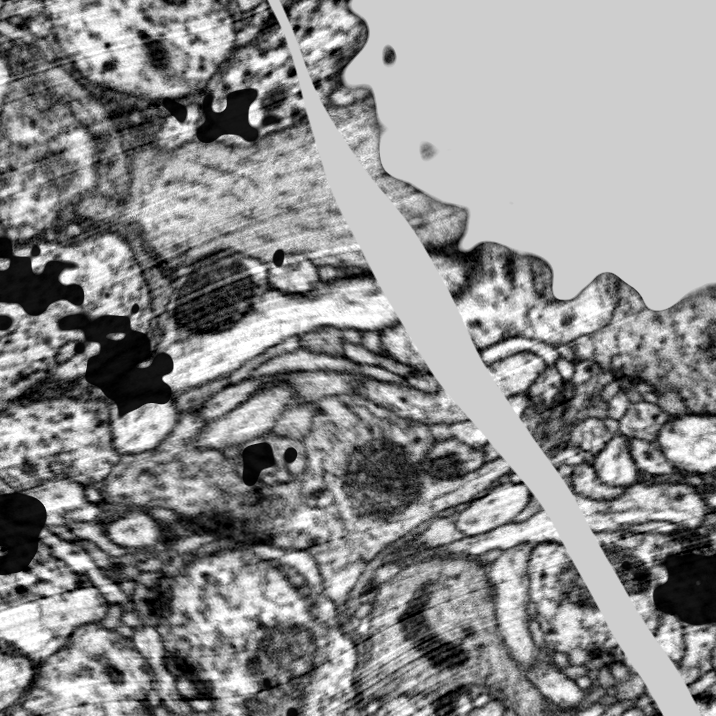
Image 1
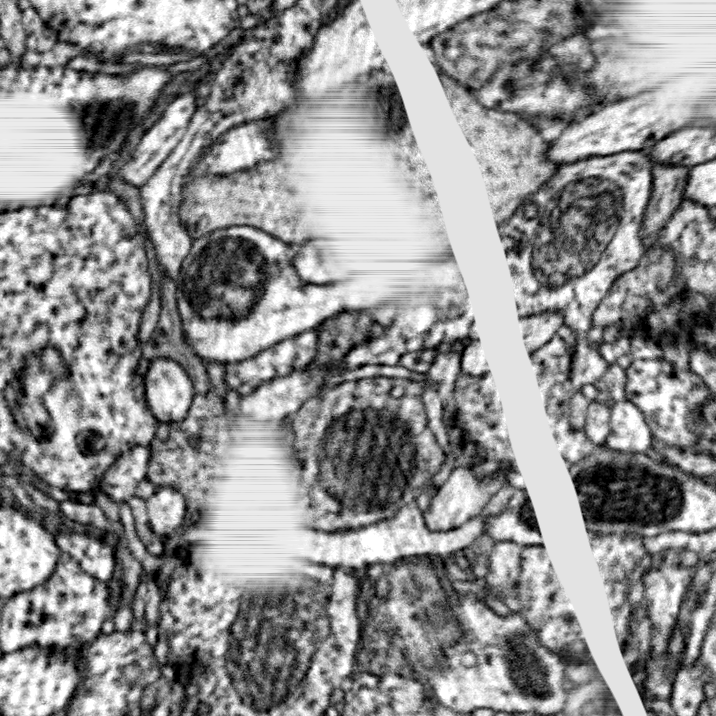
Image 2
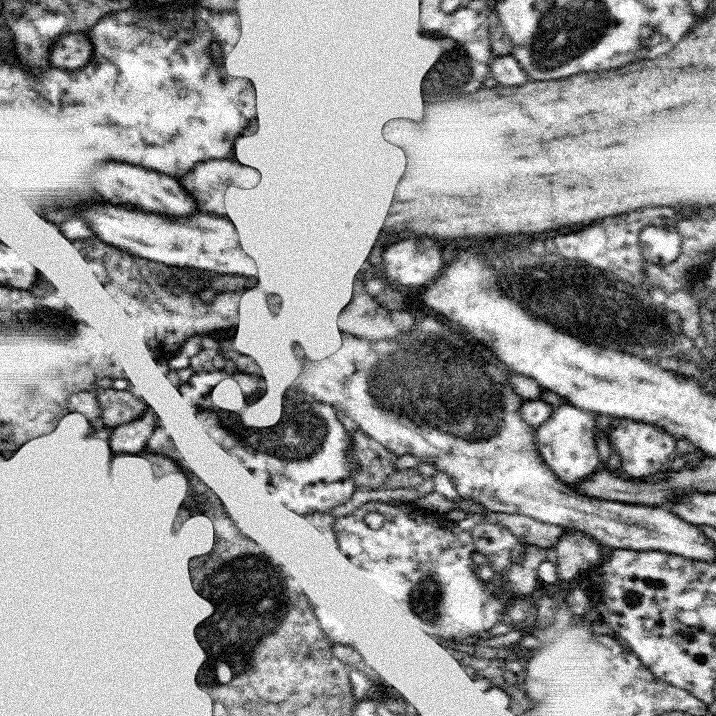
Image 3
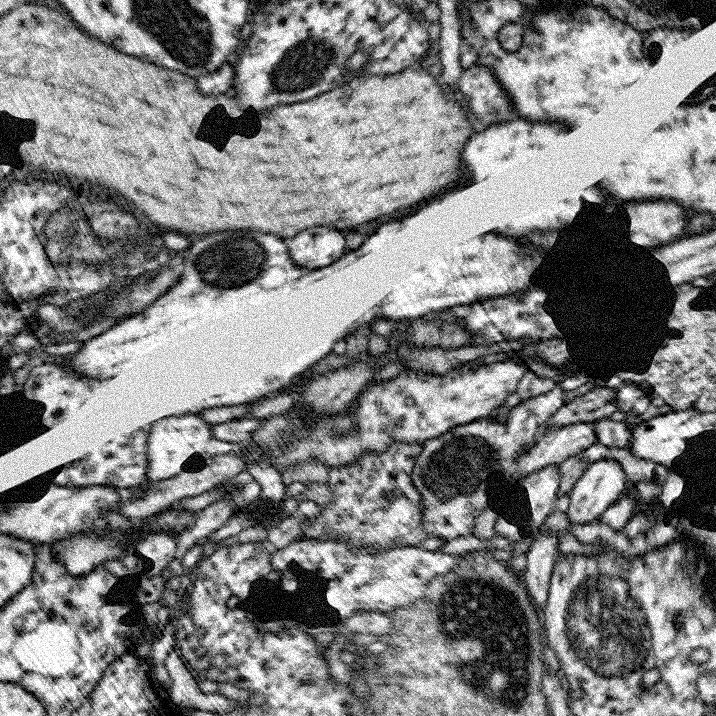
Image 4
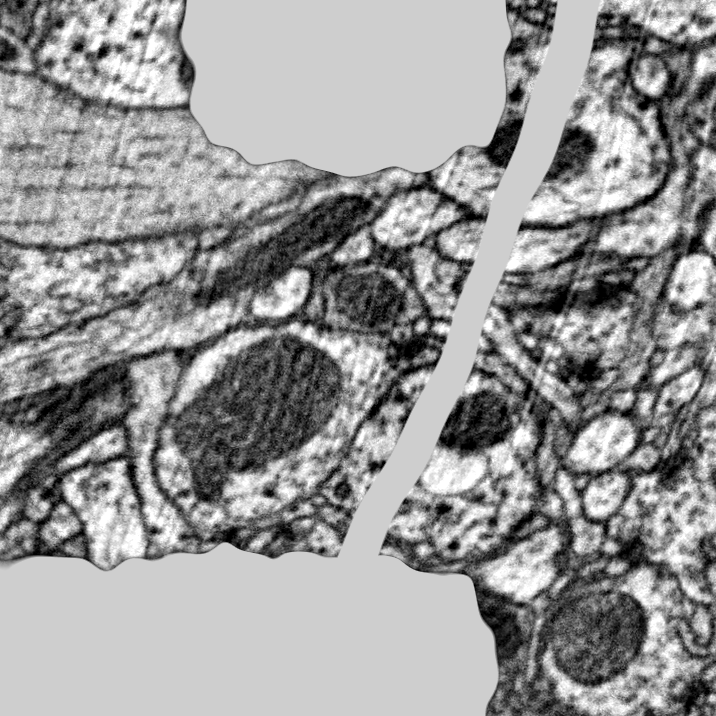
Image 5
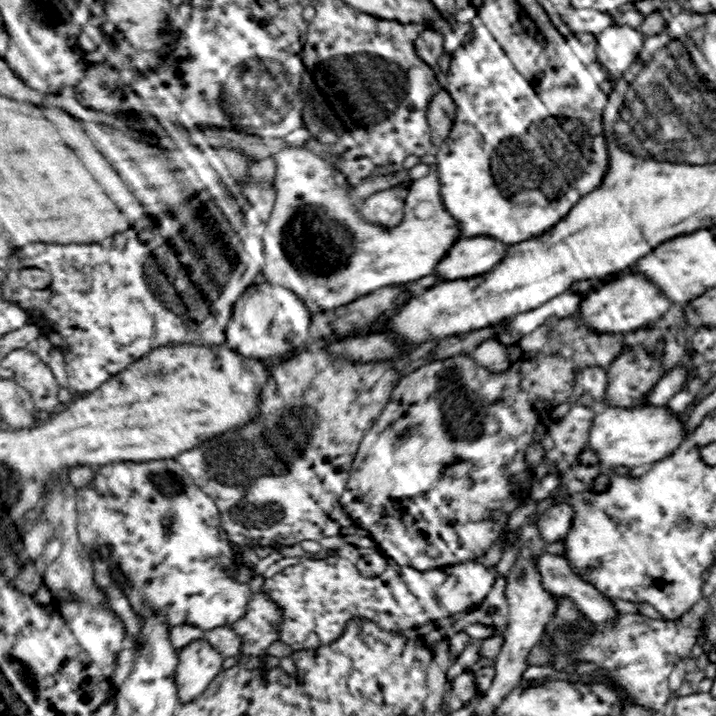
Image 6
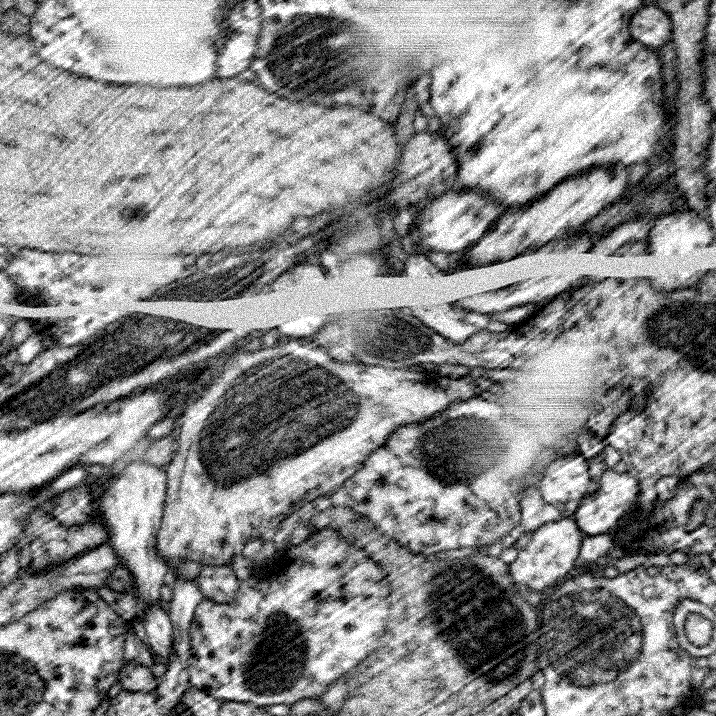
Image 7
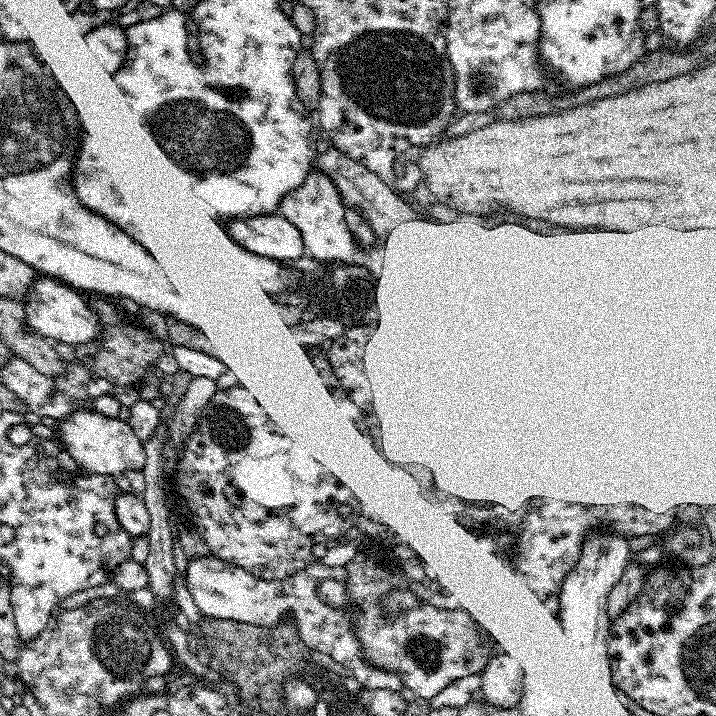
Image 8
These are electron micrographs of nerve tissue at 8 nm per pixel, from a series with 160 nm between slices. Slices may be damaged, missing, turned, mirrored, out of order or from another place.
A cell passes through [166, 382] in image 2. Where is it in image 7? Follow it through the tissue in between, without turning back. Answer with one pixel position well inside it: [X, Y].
[132, 509]

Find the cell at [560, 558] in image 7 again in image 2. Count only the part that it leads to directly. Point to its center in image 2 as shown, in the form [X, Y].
[630, 433]

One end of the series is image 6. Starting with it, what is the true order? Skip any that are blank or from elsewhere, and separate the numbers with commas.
6, 8, 5, 7, 3, 4, 1, 2

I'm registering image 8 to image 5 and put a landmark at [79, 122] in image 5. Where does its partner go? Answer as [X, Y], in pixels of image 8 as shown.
[623, 112]

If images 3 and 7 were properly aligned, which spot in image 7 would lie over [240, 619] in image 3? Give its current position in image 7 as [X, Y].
[467, 618]

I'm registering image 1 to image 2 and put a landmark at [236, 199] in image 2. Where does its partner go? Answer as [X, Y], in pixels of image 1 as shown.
[224, 217]

